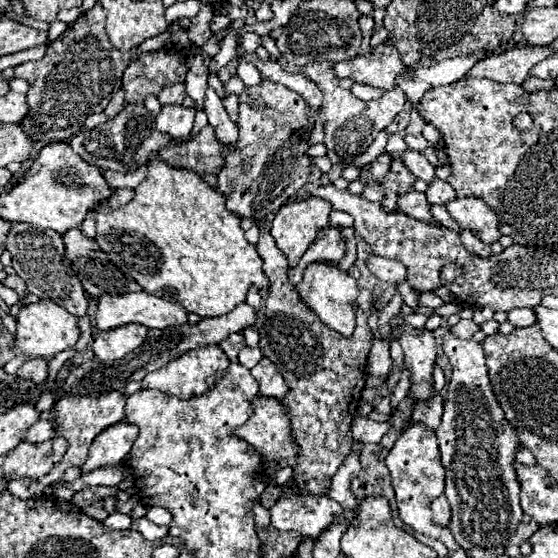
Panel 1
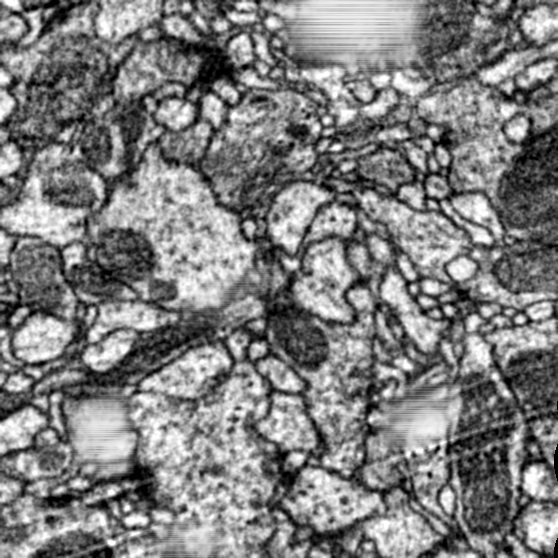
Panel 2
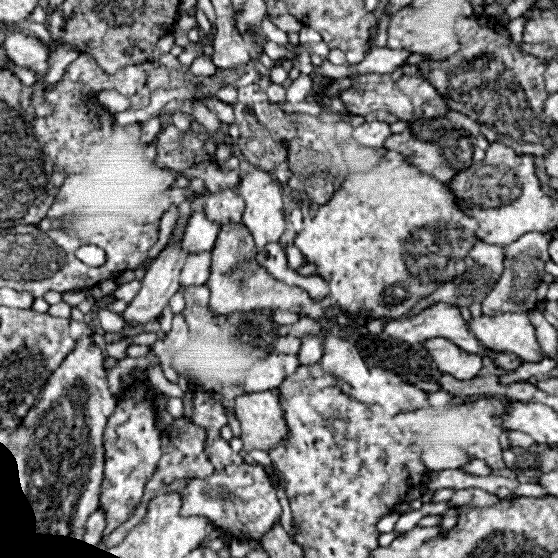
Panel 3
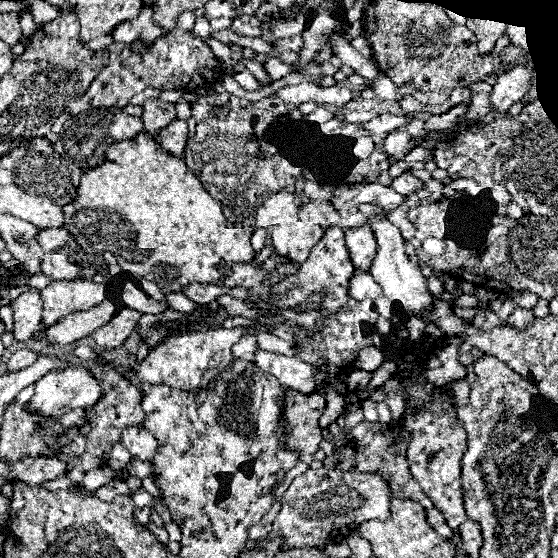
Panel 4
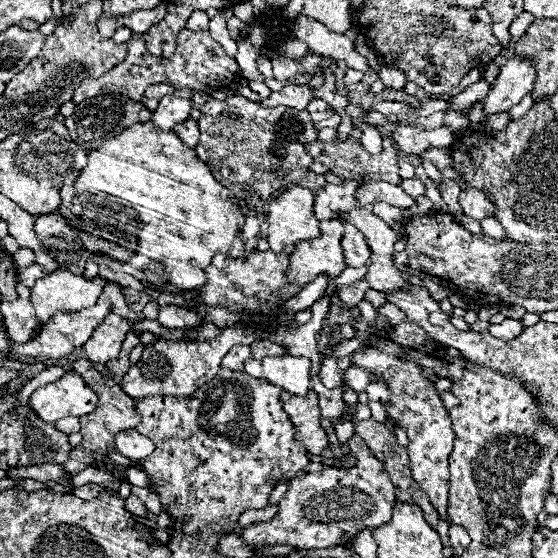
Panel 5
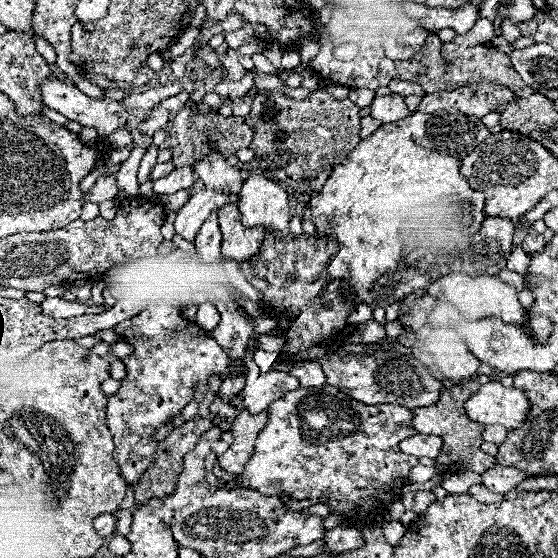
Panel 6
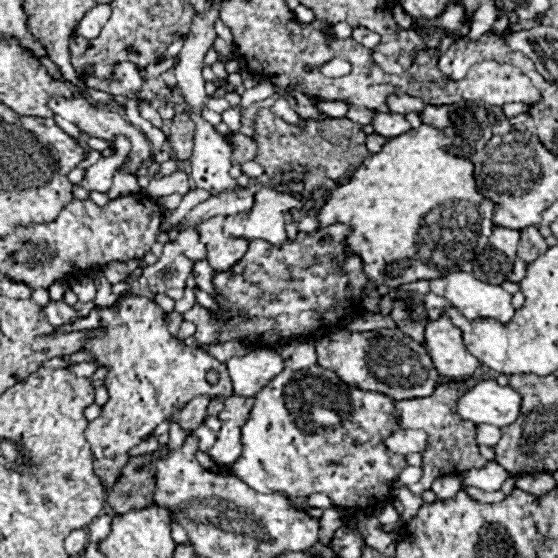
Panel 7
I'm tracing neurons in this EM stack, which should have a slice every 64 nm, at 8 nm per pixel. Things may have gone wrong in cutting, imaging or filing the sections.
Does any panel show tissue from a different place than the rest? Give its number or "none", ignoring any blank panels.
none

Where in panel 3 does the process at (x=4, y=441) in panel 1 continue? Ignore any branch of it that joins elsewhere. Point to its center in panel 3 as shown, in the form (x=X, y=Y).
(x=542, y=423)

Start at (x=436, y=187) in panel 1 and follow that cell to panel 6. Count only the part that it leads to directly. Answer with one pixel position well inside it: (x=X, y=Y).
(x=159, y=171)

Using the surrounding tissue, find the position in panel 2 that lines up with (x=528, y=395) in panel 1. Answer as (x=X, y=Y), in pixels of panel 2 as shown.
(x=537, y=382)

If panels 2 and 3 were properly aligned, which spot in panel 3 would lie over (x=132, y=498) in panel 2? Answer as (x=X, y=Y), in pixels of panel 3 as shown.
(x=433, y=513)

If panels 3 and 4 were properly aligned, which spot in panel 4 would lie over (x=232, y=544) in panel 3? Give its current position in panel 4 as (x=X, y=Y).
(x=331, y=548)

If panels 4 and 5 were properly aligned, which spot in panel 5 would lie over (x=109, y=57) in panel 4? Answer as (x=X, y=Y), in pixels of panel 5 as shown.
(x=129, y=47)

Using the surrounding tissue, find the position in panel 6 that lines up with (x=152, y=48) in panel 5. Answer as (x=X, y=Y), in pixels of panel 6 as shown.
(x=413, y=49)

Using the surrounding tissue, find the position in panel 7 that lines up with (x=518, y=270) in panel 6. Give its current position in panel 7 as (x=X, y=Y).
(x=520, y=281)

